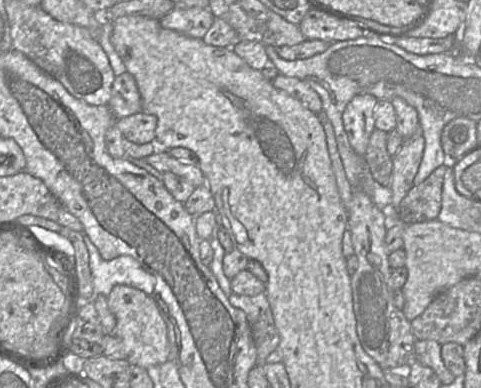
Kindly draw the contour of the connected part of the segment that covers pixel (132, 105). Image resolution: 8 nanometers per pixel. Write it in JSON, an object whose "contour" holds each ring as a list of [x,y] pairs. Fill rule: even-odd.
{"contour":[[[129,73],[116,76],[107,105],[116,119],[141,112],[141,96],[134,77]]]}

